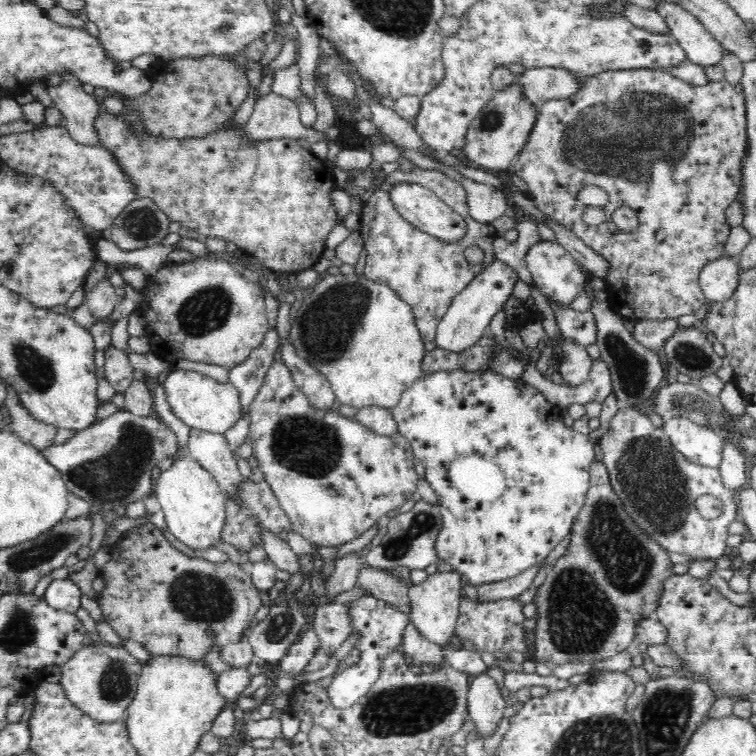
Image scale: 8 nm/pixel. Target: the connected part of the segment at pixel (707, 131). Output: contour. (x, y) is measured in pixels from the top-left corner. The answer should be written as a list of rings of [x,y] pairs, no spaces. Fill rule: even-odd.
[[[635,69],[618,70],[602,73],[599,78],[584,80],[578,92],[564,100],[548,100],[537,108],[536,122],[529,134],[527,143],[522,152],[512,162],[512,170],[528,184],[528,196],[540,211],[549,218],[569,228],[578,238],[581,238],[588,247],[601,254],[610,268],[606,272],[607,292],[610,294],[610,306],[624,319],[638,321],[640,319],[676,319],[679,316],[699,316],[703,305],[708,301],[699,285],[699,272],[710,261],[724,256],[724,248],[730,234],[730,225],[726,222],[725,210],[739,197],[743,178],[743,159],[748,150],[747,118],[745,117],[745,98],[743,93],[738,93],[734,85],[725,78],[721,81],[710,81],[705,85],[694,86],[680,80],[677,76],[670,75],[670,69]],[[584,185],[602,187],[609,196],[609,202],[604,209],[605,218],[592,225],[584,222],[586,206],[576,201],[576,193]],[[622,206],[636,212],[639,225],[629,233],[624,233],[612,222],[612,213]]]

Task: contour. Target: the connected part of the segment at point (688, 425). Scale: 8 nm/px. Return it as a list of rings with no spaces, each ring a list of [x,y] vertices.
[[[677,416],[664,421],[663,430],[670,438],[674,449],[681,452],[687,460],[708,468],[720,466],[724,439],[722,439],[722,436],[715,435],[709,427],[697,424],[697,419],[689,416]]]

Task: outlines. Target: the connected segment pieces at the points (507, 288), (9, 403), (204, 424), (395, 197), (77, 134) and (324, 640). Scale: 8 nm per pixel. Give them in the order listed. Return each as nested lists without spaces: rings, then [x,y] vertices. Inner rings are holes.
[[[491,262],[484,270],[473,276],[472,280],[452,299],[446,314],[438,323],[436,346],[449,351],[460,352],[472,346],[488,328],[490,320],[503,310],[506,300],[512,295],[514,284],[518,282],[518,274],[504,262]]]
[[[5,383],[5,387],[7,395],[3,405],[8,409],[11,419],[7,429],[19,436],[22,442],[34,446],[37,450],[44,451],[51,448],[55,444],[58,432],[56,426],[33,418],[20,403],[16,390],[8,383]]]
[[[180,369],[180,372],[172,372],[164,380],[164,390],[168,404],[172,406],[172,412],[192,429],[226,434],[226,430],[232,428],[236,421],[244,416],[244,411],[240,407],[239,392],[235,386],[230,382],[219,383],[214,378],[197,371]]]
[[[412,181],[393,182],[387,188],[387,196],[392,207],[394,207],[394,211],[399,214],[397,218],[401,218],[401,220],[409,222],[413,228],[437,238],[441,244],[458,242],[460,238],[466,236],[467,224],[462,215],[454,211],[452,207],[447,206],[423,185],[418,185]]]
[[[64,73],[60,74],[60,78],[61,82],[48,86],[47,91],[55,110],[63,116],[63,126],[76,142],[100,146],[93,120],[102,111],[102,100],[86,93],[76,75]]]
[[[327,603],[318,606],[313,620],[313,629],[318,637],[320,648],[324,652],[333,653],[348,640],[352,634],[350,605]]]

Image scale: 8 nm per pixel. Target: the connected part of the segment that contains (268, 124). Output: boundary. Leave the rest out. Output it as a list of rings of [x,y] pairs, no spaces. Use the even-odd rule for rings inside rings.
[[[273,90],[255,100],[253,112],[244,126],[248,141],[279,138],[304,138],[311,144],[327,138],[320,131],[308,129],[300,123],[298,104]]]

